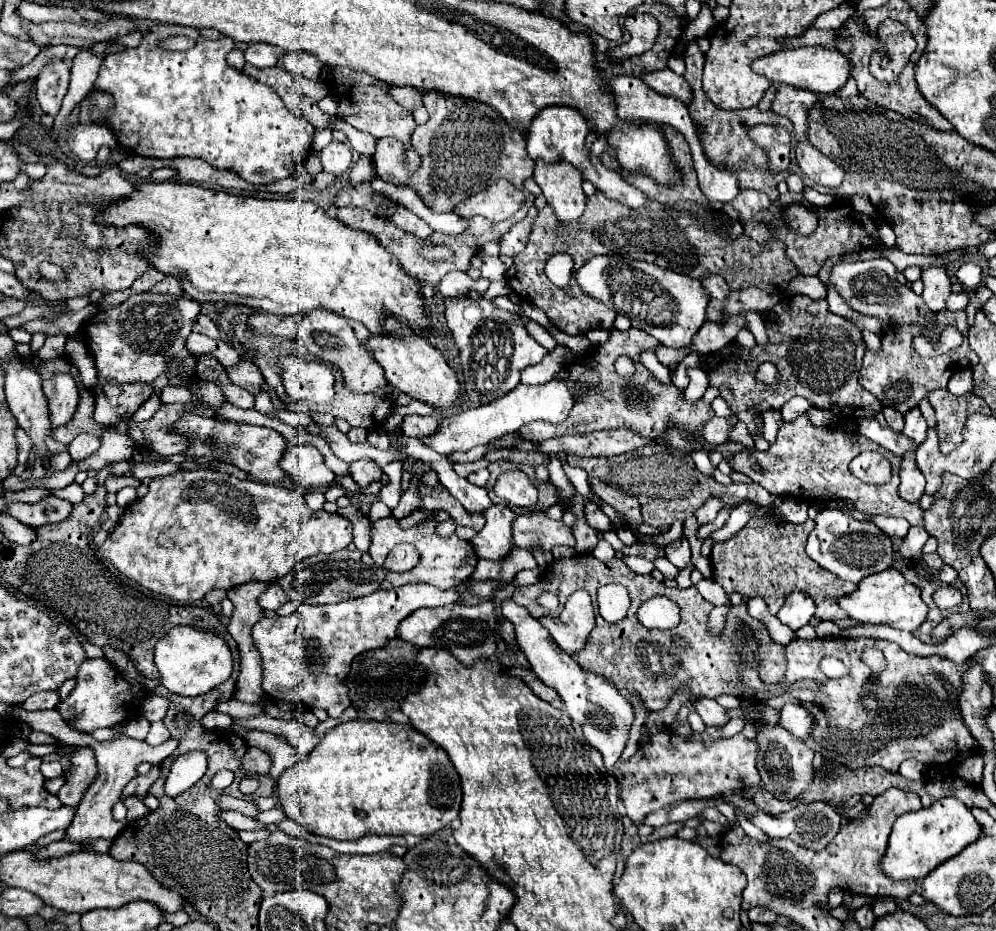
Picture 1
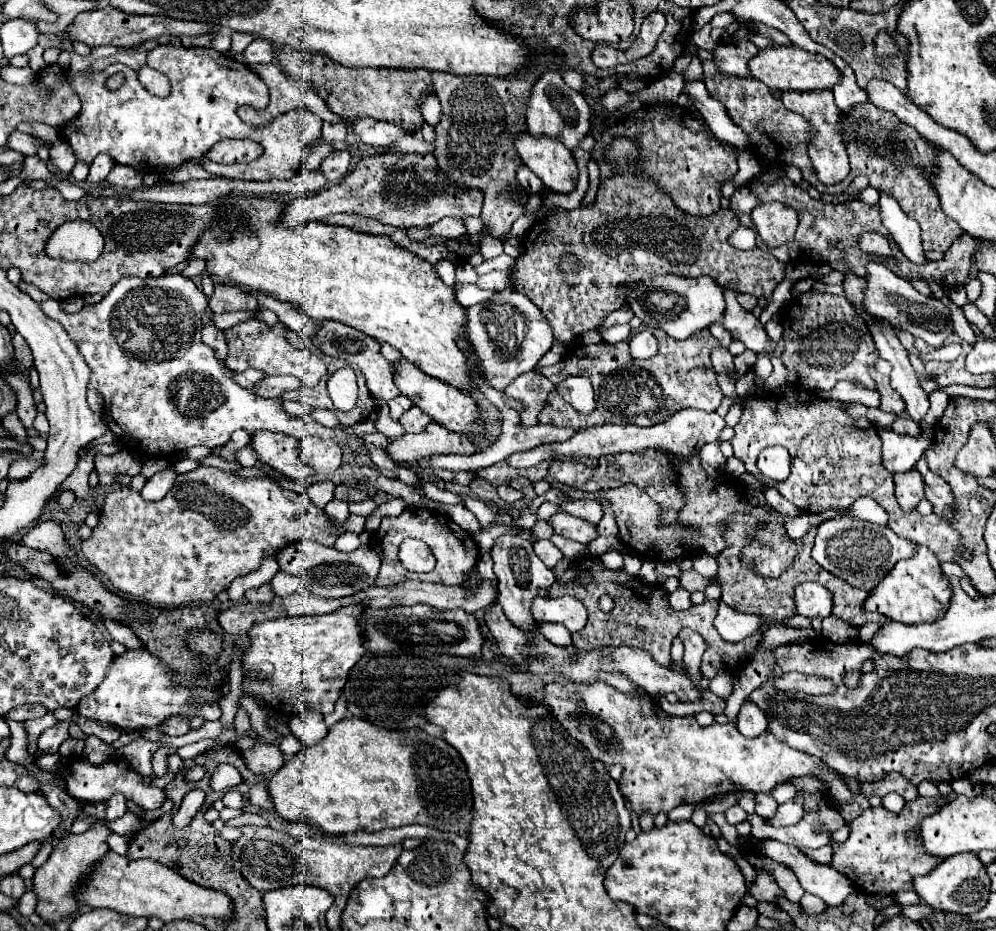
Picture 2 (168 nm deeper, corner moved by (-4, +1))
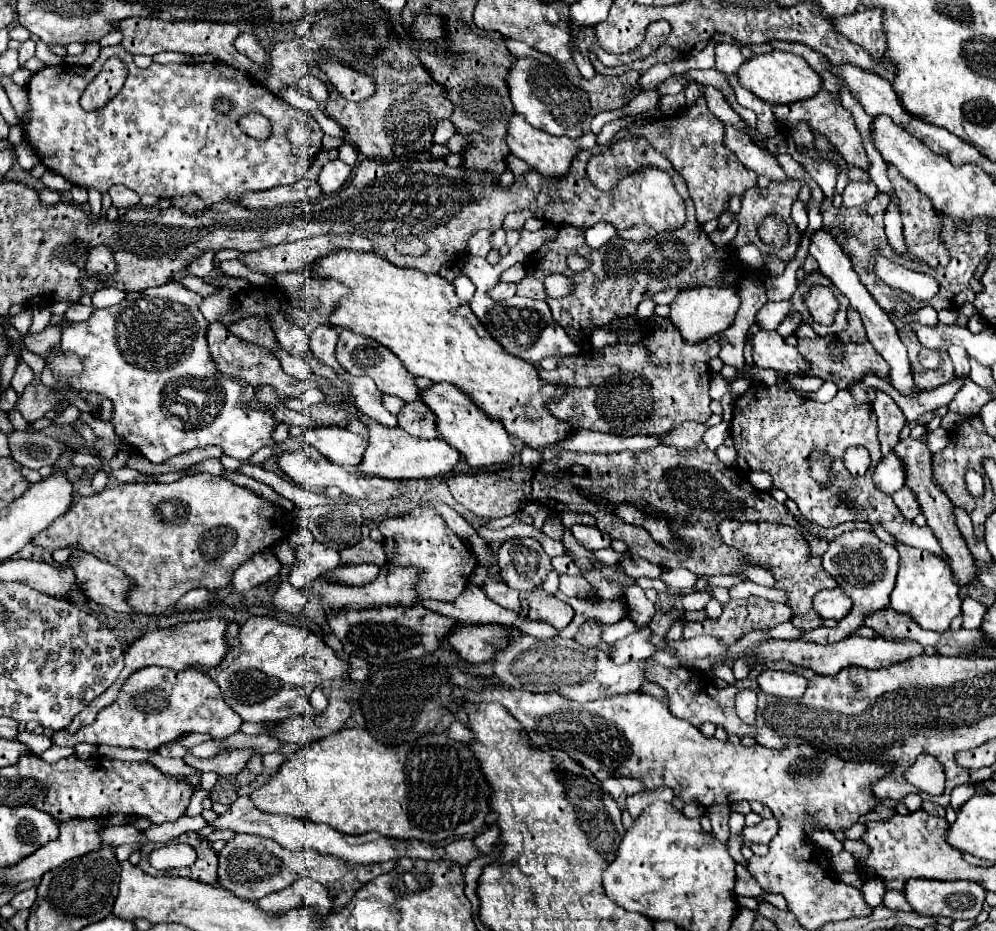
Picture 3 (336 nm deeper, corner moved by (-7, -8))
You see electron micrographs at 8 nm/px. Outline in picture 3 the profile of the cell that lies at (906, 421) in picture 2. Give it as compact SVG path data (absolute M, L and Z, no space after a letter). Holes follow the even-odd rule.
M903 438L899 440L899 444L893 448L893 452L903 460L903 468L905 468L905 486L911 488L911 492L917 496L917 502L921 506L921 512L927 518L927 526L933 530L933 534L937 536L937 540L941 542L943 552L949 556L949 566L953 570L953 574L957 576L961 586L971 586L973 584L973 572L977 572L977 564L975 558L971 556L955 520L953 520L953 504L947 498L947 494L941 490L941 486L933 480L933 468L931 468L931 452L927 448L925 442L921 440L913 440L913 438Z

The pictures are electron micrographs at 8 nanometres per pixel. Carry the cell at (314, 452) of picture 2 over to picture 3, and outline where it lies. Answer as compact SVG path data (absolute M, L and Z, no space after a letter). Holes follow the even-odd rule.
M341 426L307 428L303 440L317 448L329 462L339 466L355 466L361 462L365 448L369 446L367 436L353 434Z

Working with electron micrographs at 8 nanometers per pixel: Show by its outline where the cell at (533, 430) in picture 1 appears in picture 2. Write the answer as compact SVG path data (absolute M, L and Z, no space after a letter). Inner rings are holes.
M652 329L652 333L658 339L658 353L650 359L634 359L628 351L628 341L602 341L598 345L572 347L556 365L536 367L554 383L560 383L568 375L586 375L590 377L596 393L596 409L590 415L582 415L560 397L558 389L552 389L548 395L548 405L538 415L538 423L574 427L576 431L604 423L630 423L648 427L664 423L670 415L686 407L716 411L724 395L718 387L716 373L710 363L710 349L718 345L710 331L704 329L686 341L676 341L660 329Z

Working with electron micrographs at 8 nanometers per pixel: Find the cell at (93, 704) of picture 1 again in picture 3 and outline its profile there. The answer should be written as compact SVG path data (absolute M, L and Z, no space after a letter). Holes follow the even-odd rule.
M149 666L137 670L123 684L119 698L103 708L95 722L70 733L65 729L56 731L52 742L62 747L74 747L76 744L93 744L93 746L121 746L121 748L141 748L141 750L157 750L163 744L175 742L177 738L203 732L213 738L227 738L239 732L241 718L223 702L219 686L203 676L199 670L169 670Z

